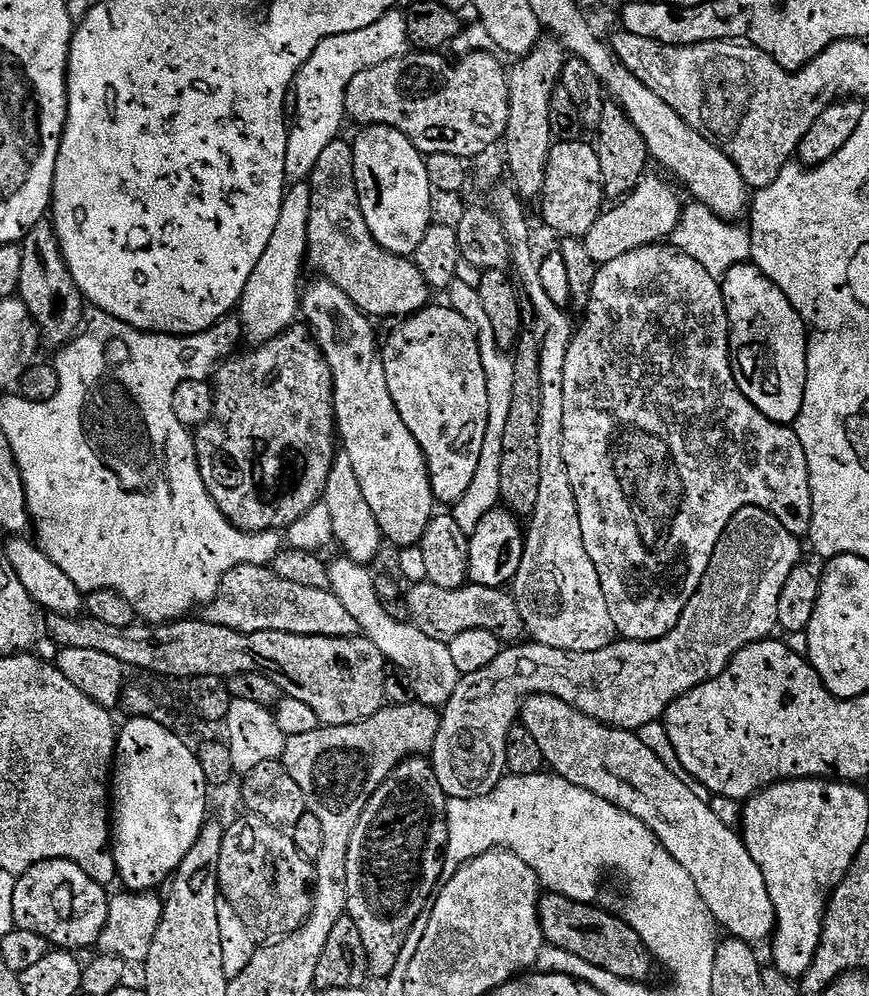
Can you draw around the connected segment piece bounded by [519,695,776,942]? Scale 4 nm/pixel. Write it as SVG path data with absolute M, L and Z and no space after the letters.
M529 696L524 701L521 709L519 719L526 726L526 730L530 730L530 734L534 734L534 738L538 742L538 747L542 749L544 755L545 765L555 775L561 776L566 782L570 782L574 786L582 786L582 790L590 790L590 794L598 794L598 798L606 798L606 802L610 802L614 806L618 806L622 810L626 810L626 814L634 814L634 818L638 818L645 826L650 829L654 835L660 839L660 845L667 850L682 866L682 870L686 870L686 874L690 874L694 878L694 886L698 886L698 894L702 898L702 902L706 902L706 906L710 910L712 917L716 919L717 925L721 929L724 928L729 937L738 940L747 940L749 942L757 942L756 940L767 941L771 937L776 927L776 914L774 912L774 902L770 900L770 894L768 893L768 887L766 886L766 878L762 878L762 870L758 870L758 862L754 862L754 858L750 858L750 850L746 850L743 839L735 827L726 825L721 819L715 815L711 809L708 800L698 798L697 794L694 794L692 784L688 780L675 777L659 760L658 755L654 754L639 740L635 731L626 728L611 728L609 724L603 724L598 722L594 718L590 718L586 714L582 714L574 706L570 706L566 702L562 702L558 698L553 696Z

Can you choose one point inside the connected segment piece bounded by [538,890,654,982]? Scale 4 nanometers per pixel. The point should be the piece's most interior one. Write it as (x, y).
(606, 941)

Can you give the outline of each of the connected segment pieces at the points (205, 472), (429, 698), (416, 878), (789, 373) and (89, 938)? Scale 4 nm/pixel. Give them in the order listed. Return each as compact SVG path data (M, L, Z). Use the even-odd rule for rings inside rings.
M293 326L278 338L265 344L249 347L247 350L249 352L242 353L243 351L241 351L239 354L227 357L216 369L214 373L214 402L216 403L214 414L201 428L195 429L194 439L196 442L196 461L200 467L202 482L206 482L206 490L210 494L210 498L214 498L218 510L222 510L224 517L235 528L240 528L251 534L287 529L289 525L298 522L316 503L323 501L332 463L336 461L338 433L336 430L336 411L334 410L334 382L330 374L330 366L307 327Z
M347 558L339 559L328 564L331 592L336 595L338 602L342 602L342 606L346 606L354 622L358 622L364 637L374 642L378 650L382 650L385 661L406 670L413 683L417 701L437 710L443 709L444 705L450 702L450 694L454 694L461 678L447 643L426 638L426 634L422 634L422 630L418 630L409 621L395 621L390 618L382 610L382 602L375 593L375 575L368 573L369 569L363 564Z
M423 755L409 756L403 760L395 770L388 775L386 782L378 786L378 790L370 798L362 818L358 818L358 826L354 826L354 834L350 838L350 850L346 854L346 894L348 895L348 911L346 915L352 919L354 926L358 926L358 934L362 934L362 946L366 946L366 958L368 959L368 970L373 977L381 976L387 978L398 963L398 954L402 954L402 946L410 934L414 922L418 922L420 915L426 912L434 893L440 884L440 876L443 874L445 848L448 844L447 834L447 804L449 799L444 795L442 786L438 786L438 778L432 769L431 759Z
M754 263L734 266L722 277L724 305L728 315L728 346L735 350L732 373L740 392L766 418L795 425L806 394L808 377L808 329L790 306L790 298L758 270Z
M47 860L30 870L26 870L14 886L14 922L22 930L30 930L48 940L49 945L60 950L81 950L99 941L108 917L110 892L105 885L94 882L82 866L72 860Z

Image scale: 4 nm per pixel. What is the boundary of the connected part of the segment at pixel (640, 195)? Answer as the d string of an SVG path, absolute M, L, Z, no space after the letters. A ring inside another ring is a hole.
M645 175L638 187L625 196L622 202L611 205L609 212L608 209L601 211L594 226L590 226L590 230L582 238L582 243L590 252L590 258L594 258L598 266L614 262L614 258L622 258L622 254L630 254L630 250L667 241L678 226L682 203L666 181L652 175Z

